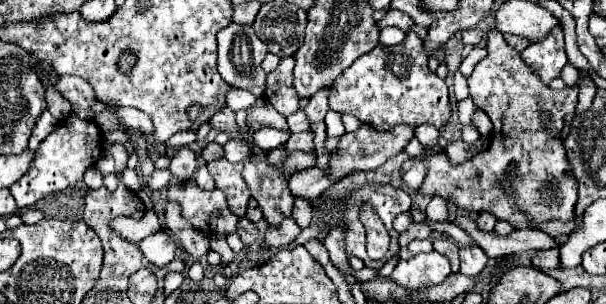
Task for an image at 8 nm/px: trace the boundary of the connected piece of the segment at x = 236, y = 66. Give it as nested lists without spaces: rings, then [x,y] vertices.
[[[233,22],[229,28],[223,28],[217,34],[217,42],[219,42],[219,74],[225,78],[225,82],[233,84],[233,88],[249,90],[253,96],[263,98],[267,74],[263,72],[261,62],[267,54],[267,48],[265,48],[265,42],[261,42],[255,36],[253,26],[241,26]]]

